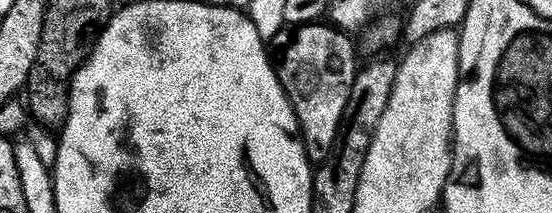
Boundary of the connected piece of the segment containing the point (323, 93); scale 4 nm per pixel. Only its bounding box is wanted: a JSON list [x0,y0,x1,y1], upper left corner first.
[268,22,360,162]

